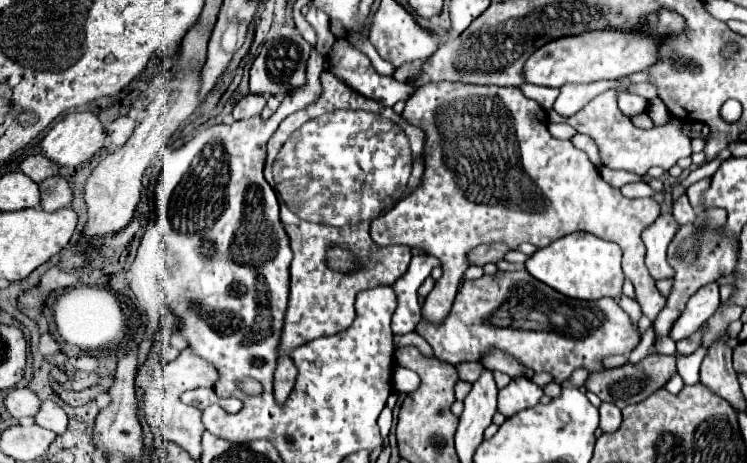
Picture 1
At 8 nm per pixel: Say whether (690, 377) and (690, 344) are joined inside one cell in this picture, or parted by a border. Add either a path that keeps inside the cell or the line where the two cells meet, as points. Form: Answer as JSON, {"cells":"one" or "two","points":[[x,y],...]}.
{"cells":"two","points":[[678,355],[682,355],[683,357],[689,357],[701,346]]}

